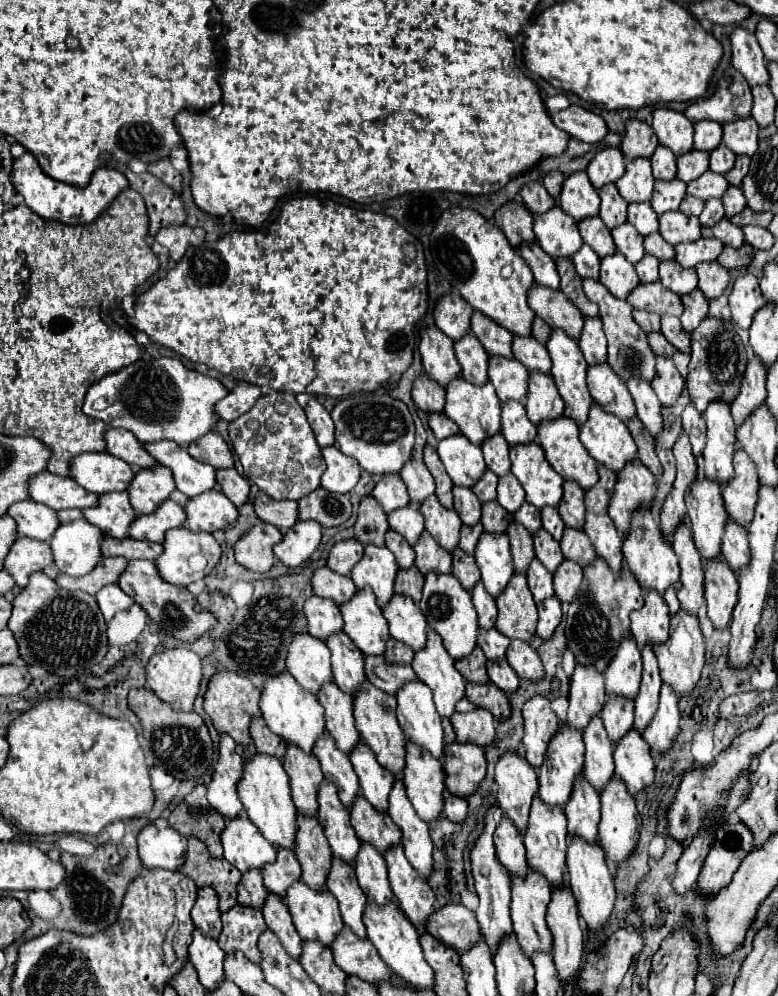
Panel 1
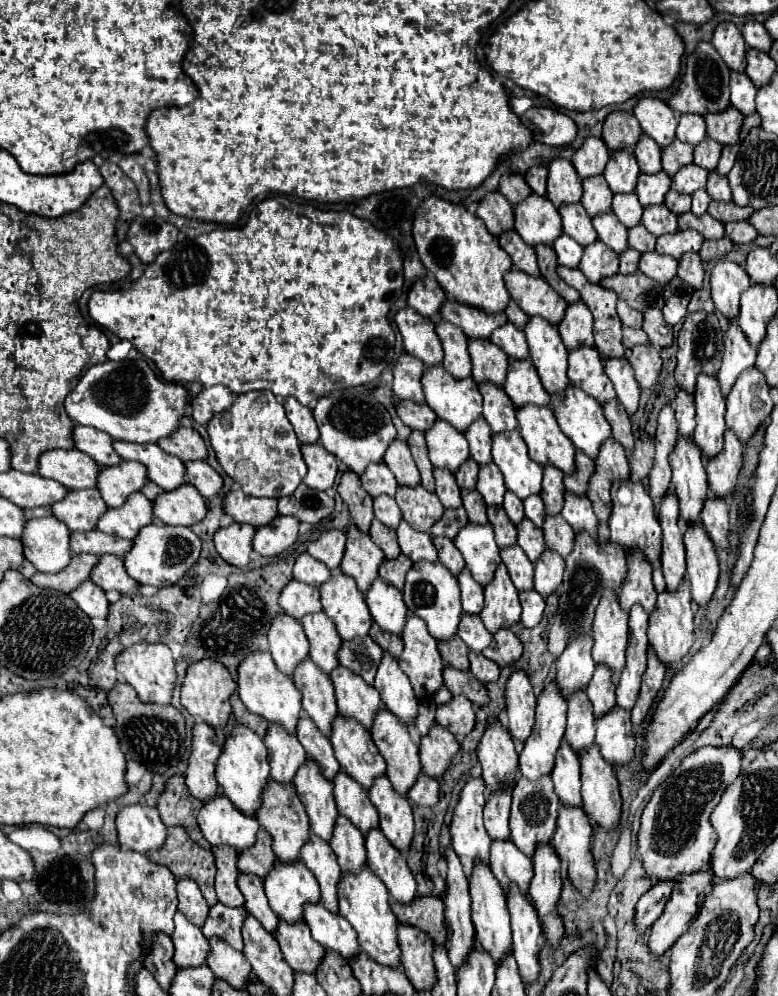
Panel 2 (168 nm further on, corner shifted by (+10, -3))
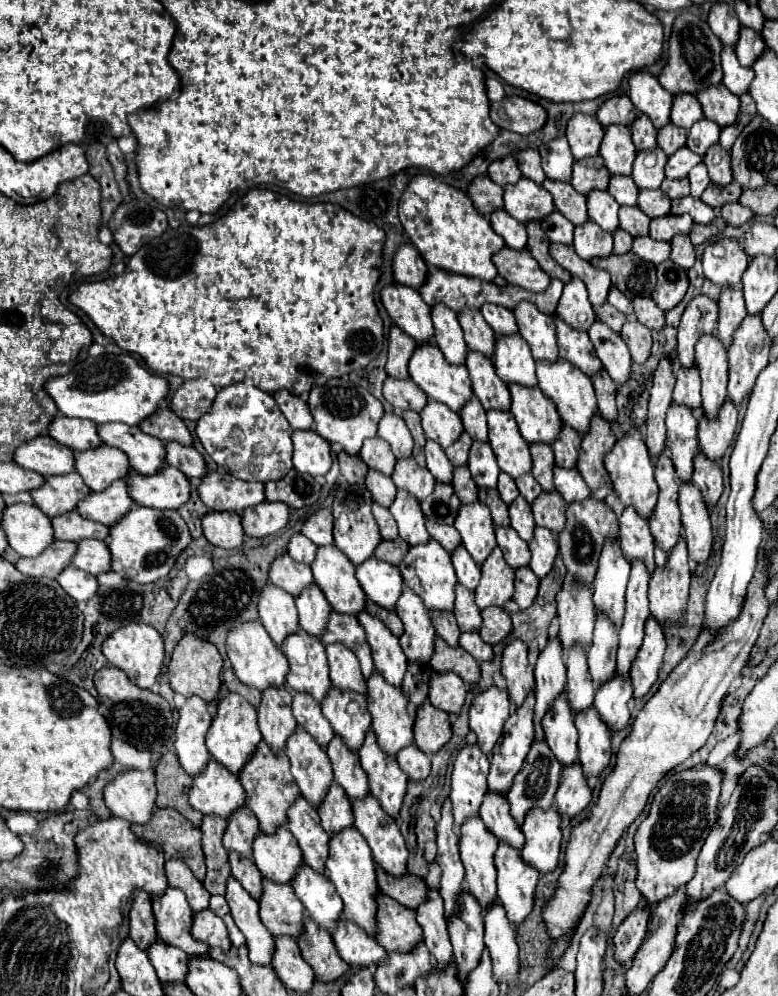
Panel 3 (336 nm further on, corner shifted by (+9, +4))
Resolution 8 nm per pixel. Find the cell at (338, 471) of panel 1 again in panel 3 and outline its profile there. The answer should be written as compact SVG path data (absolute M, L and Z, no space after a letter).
M295 431L293 433L293 465L299 473L307 473L313 477L323 477L329 473L333 459L331 459L331 445L319 437L315 431Z

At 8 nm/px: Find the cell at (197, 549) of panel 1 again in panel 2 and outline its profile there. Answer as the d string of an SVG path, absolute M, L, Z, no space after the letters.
M152 522L138 532L132 540L132 548L126 556L122 556L124 568L130 578L138 580L138 584L148 586L172 586L176 584L198 560L200 556L200 538L186 526L166 526Z

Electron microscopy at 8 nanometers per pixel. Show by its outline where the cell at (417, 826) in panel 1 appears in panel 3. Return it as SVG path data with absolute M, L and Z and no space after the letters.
M371 731L367 733L367 741L359 751L359 759L363 771L367 773L371 795L379 801L381 809L387 815L397 819L407 793L407 775L399 769L395 759L387 757L379 749Z

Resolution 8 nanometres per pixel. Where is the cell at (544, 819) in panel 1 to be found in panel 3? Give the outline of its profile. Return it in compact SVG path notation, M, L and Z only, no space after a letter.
M547 743L543 745L531 745L531 751L523 763L523 769L517 773L509 793L507 793L507 801L511 805L511 817L515 819L517 827L523 825L525 815L539 807L539 809L549 809L553 805L555 799L555 791L559 787L559 779L561 779L561 771L563 767L559 765L559 761L555 759L555 755L551 753L551 749L547 749Z

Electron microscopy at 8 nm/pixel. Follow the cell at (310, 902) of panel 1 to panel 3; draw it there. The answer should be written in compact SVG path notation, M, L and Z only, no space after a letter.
M279 827L275 835L259 833L253 843L253 861L263 877L273 883L291 885L293 877L303 863L299 845L287 827Z

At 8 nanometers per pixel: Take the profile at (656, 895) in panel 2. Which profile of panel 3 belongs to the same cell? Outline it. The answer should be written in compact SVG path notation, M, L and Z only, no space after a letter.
M639 905L635 911L631 911L627 915L627 919L621 923L621 927L617 929L613 943L615 943L615 959L619 963L625 963L629 957L633 957L645 937L647 931L647 921L649 921L649 913L651 909L647 909L647 905Z

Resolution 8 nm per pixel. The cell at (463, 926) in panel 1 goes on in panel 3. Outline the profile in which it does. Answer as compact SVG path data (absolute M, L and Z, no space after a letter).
M377 867L377 885L383 895L393 897L409 909L417 909L421 903L427 901L429 895L429 887L425 885L425 881L411 873L407 873L405 877L389 877L389 873L383 873Z

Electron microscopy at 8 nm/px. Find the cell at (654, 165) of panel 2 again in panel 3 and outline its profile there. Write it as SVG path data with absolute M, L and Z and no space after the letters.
M639 115L635 119L635 125L631 125L633 143L639 151L653 151L657 147L657 129L647 121L647 117Z

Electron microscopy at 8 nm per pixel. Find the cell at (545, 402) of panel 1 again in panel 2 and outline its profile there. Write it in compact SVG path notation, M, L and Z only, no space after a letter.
M510 360L504 390L516 406L524 404L544 406L550 402L550 396L544 390L538 372L534 364L530 364L530 360Z

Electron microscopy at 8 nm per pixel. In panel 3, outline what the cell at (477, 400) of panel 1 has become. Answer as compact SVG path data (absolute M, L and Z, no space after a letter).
M435 343L417 345L417 349L415 349L415 353L413 353L411 361L409 361L409 375L427 393L429 399L445 403L455 413L459 413L463 409L463 405L473 395L473 387L471 387L471 379L469 379L467 367L463 367L463 365L461 367L449 365Z

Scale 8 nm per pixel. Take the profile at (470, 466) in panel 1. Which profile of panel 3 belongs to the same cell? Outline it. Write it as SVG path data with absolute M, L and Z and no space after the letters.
M429 401L427 407L421 411L421 419L425 437L439 443L443 449L453 445L463 433L463 423L459 413L453 413L443 403Z

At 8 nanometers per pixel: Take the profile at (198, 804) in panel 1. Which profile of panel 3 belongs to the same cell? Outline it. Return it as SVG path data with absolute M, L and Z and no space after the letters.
M165 753L155 767L155 775L157 775L157 807L161 809L171 807L179 811L183 817L187 817L195 827L201 827L203 815L191 809L187 801L193 779L179 765L177 755Z

